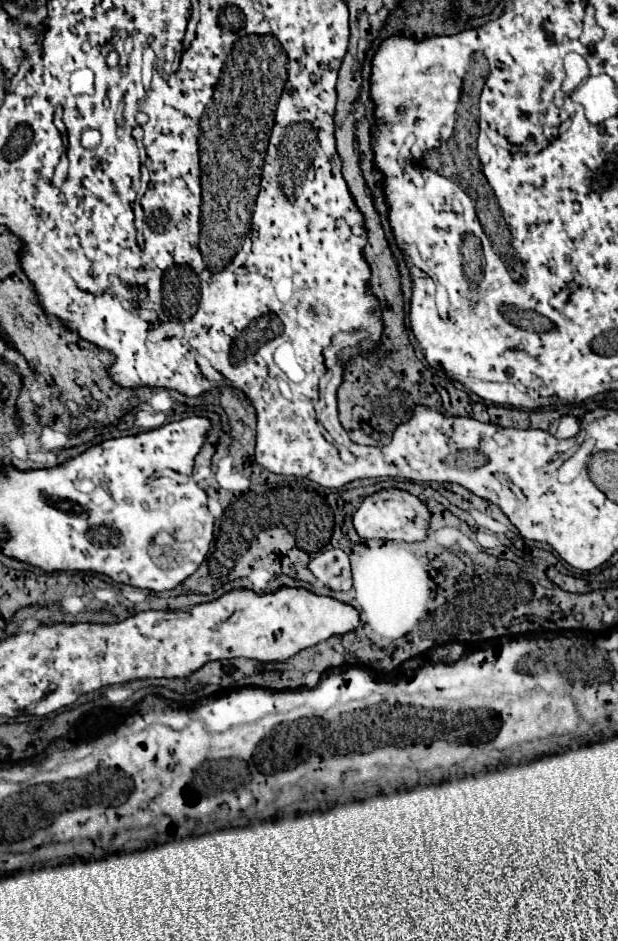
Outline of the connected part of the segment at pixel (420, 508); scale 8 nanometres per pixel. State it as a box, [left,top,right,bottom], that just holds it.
[353,490,431,542]

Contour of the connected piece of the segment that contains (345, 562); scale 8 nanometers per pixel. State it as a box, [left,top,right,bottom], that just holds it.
[307,549,352,590]

